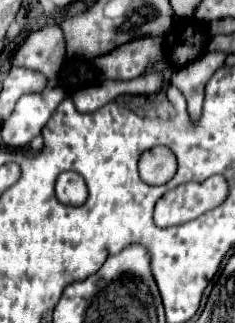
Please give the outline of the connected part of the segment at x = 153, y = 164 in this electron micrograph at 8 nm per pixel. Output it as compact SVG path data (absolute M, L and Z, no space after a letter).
M156 146L140 156L140 178L146 184L166 184L176 172L176 158L170 148Z

